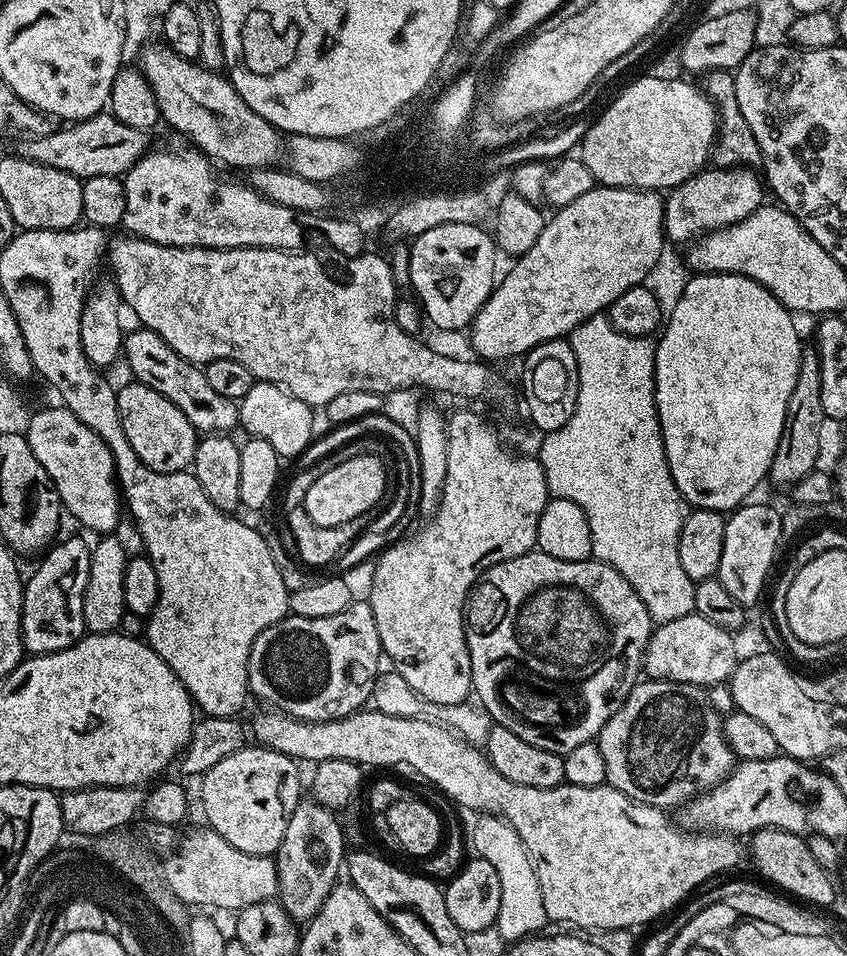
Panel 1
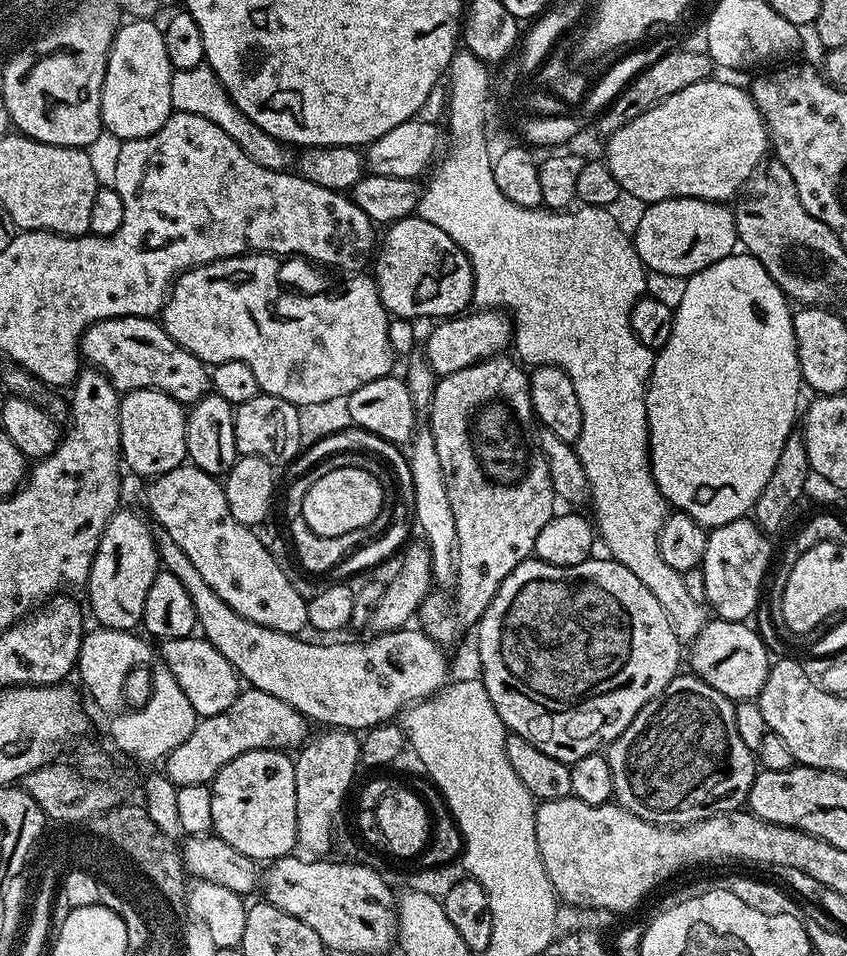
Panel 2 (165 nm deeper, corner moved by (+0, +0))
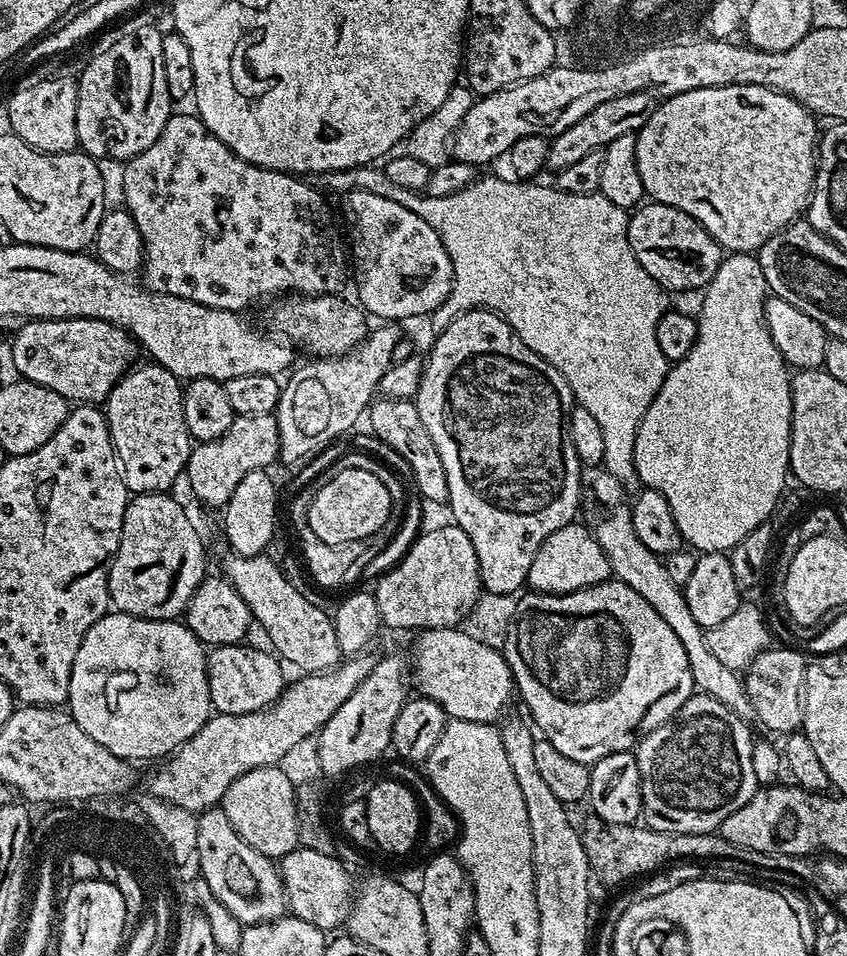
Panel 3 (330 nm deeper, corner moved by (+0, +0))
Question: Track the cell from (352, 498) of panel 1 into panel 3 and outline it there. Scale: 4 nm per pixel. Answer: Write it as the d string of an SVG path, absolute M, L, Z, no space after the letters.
M346 469L337 477L327 477L309 508L307 531L318 534L327 544L345 544L379 530L390 514L390 494L386 486L367 470Z

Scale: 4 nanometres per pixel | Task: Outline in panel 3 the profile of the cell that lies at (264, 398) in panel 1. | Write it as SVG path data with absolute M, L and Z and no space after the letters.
M250 414L236 416L230 422L230 430L216 440L205 440L193 447L188 466L186 480L192 492L204 504L216 510L223 509L230 494L238 487L238 482L246 478L246 474L267 469L267 464L276 464L280 454L280 434L278 422L273 414Z

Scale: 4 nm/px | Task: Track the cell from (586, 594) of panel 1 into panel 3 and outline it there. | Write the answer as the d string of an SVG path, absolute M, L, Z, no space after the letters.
M609 578L601 584L567 592L561 596L534 591L529 591L527 595L521 595L517 599L516 616L504 639L502 651L512 671L519 699L520 696L524 699L524 704L528 707L529 714L532 715L531 723L539 729L543 739L550 741L554 750L558 750L558 754L566 754L566 758L574 758L574 762L582 762L591 766L615 752L635 749L636 743L642 737L650 734L650 730L662 726L662 722L669 720L693 696L694 685L690 674L690 662L686 662L686 650L682 650L682 642L678 642L678 634L674 634L674 630L670 630L670 626L662 622L658 610L654 610L654 606L650 606L650 602L642 598L642 594L630 590L630 586L626 586L618 579Z

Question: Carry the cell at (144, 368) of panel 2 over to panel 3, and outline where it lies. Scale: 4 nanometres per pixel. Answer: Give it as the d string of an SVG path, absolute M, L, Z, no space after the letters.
M90 318L29 319L21 324L24 325L17 330L16 337L12 340L15 375L46 386L69 402L83 402L92 406L107 401L113 386L137 363L136 341L125 328L119 328L110 322Z

